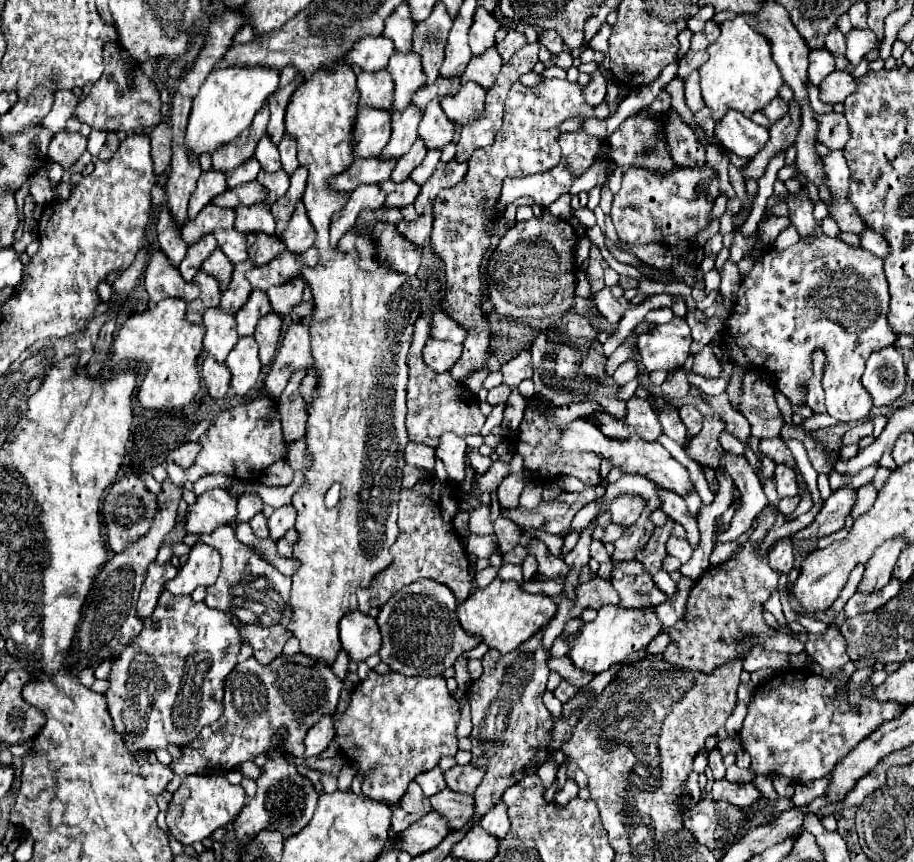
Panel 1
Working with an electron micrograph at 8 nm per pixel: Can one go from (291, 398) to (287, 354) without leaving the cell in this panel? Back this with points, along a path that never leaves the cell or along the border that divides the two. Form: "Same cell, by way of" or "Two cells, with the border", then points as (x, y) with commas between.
Two cells, with the border (277, 400), (282, 395), (284, 388), (287, 386), (290, 376), (295, 371), (303, 370), (304, 368), (309, 368)

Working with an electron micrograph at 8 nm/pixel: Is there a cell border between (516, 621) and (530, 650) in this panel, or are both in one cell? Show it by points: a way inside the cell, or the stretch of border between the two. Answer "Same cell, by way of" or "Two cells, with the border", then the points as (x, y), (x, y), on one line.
Two cells, with the border (490, 649), (499, 650), (499, 653), (502, 654), (509, 654), (516, 650), (516, 648), (519, 648), (522, 642), (525, 642), (538, 630), (542, 629)

